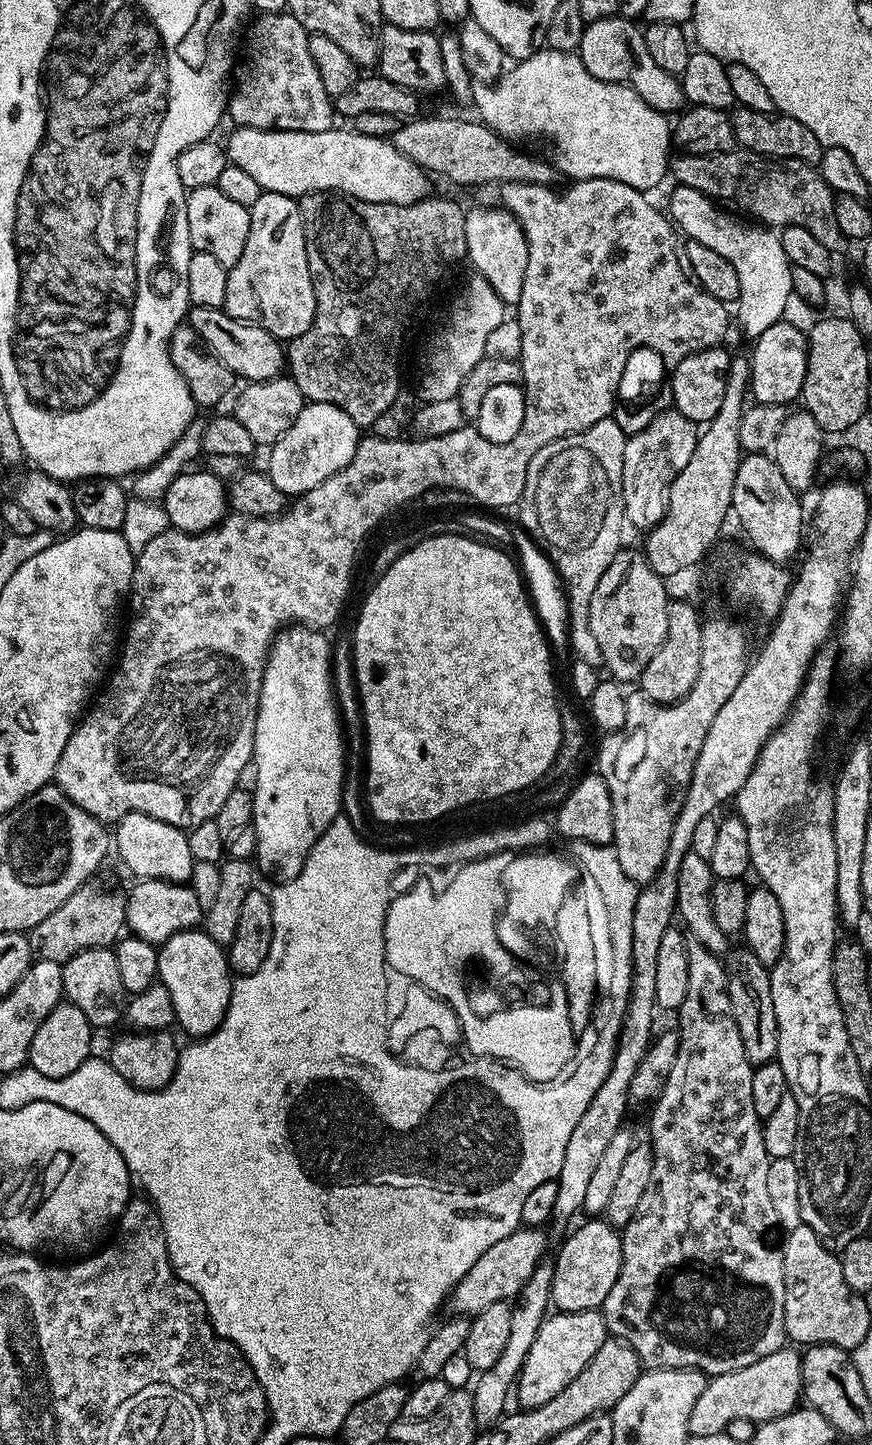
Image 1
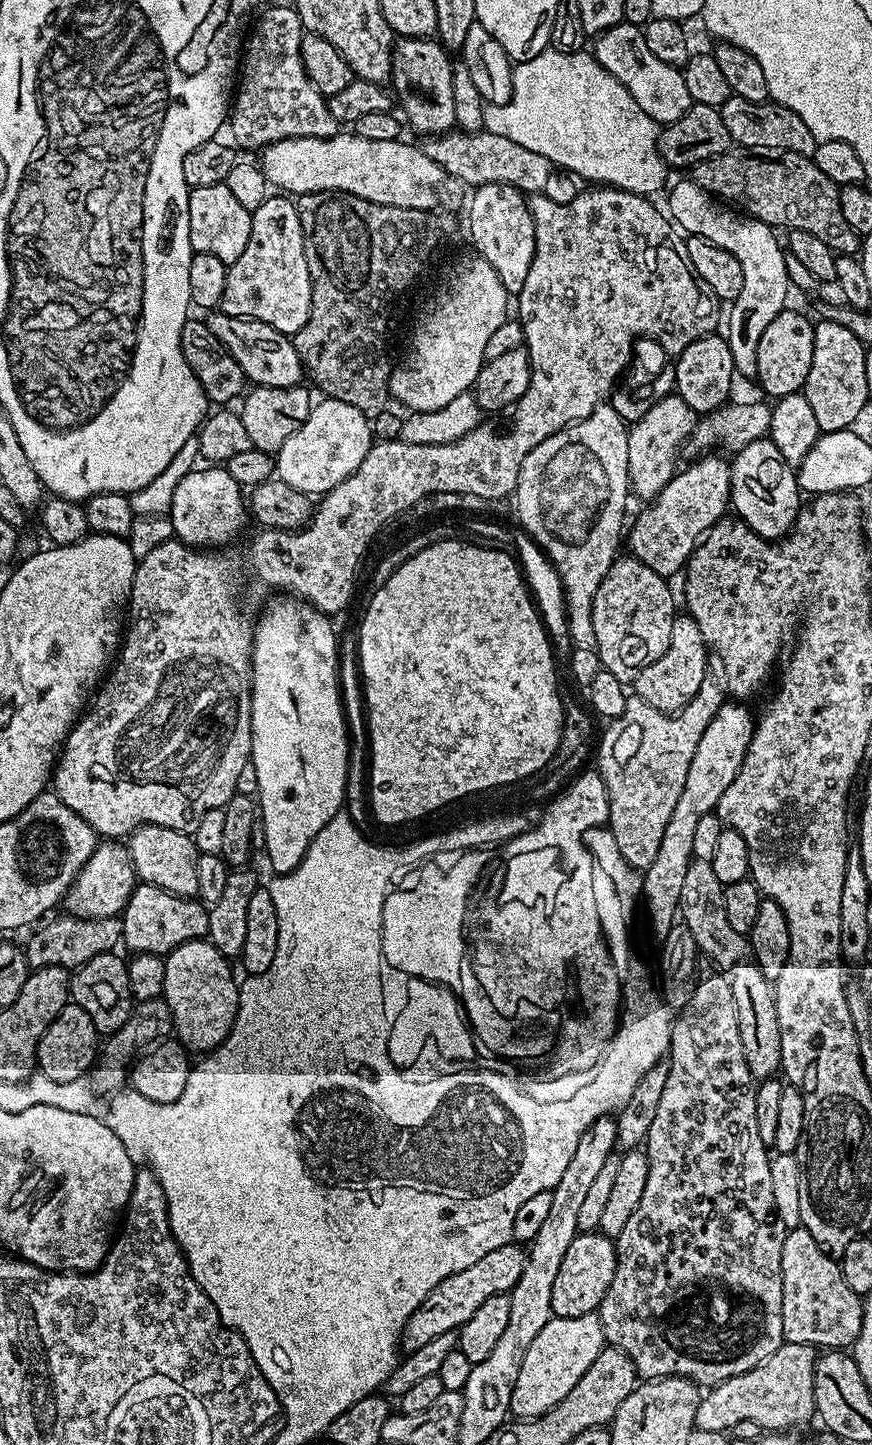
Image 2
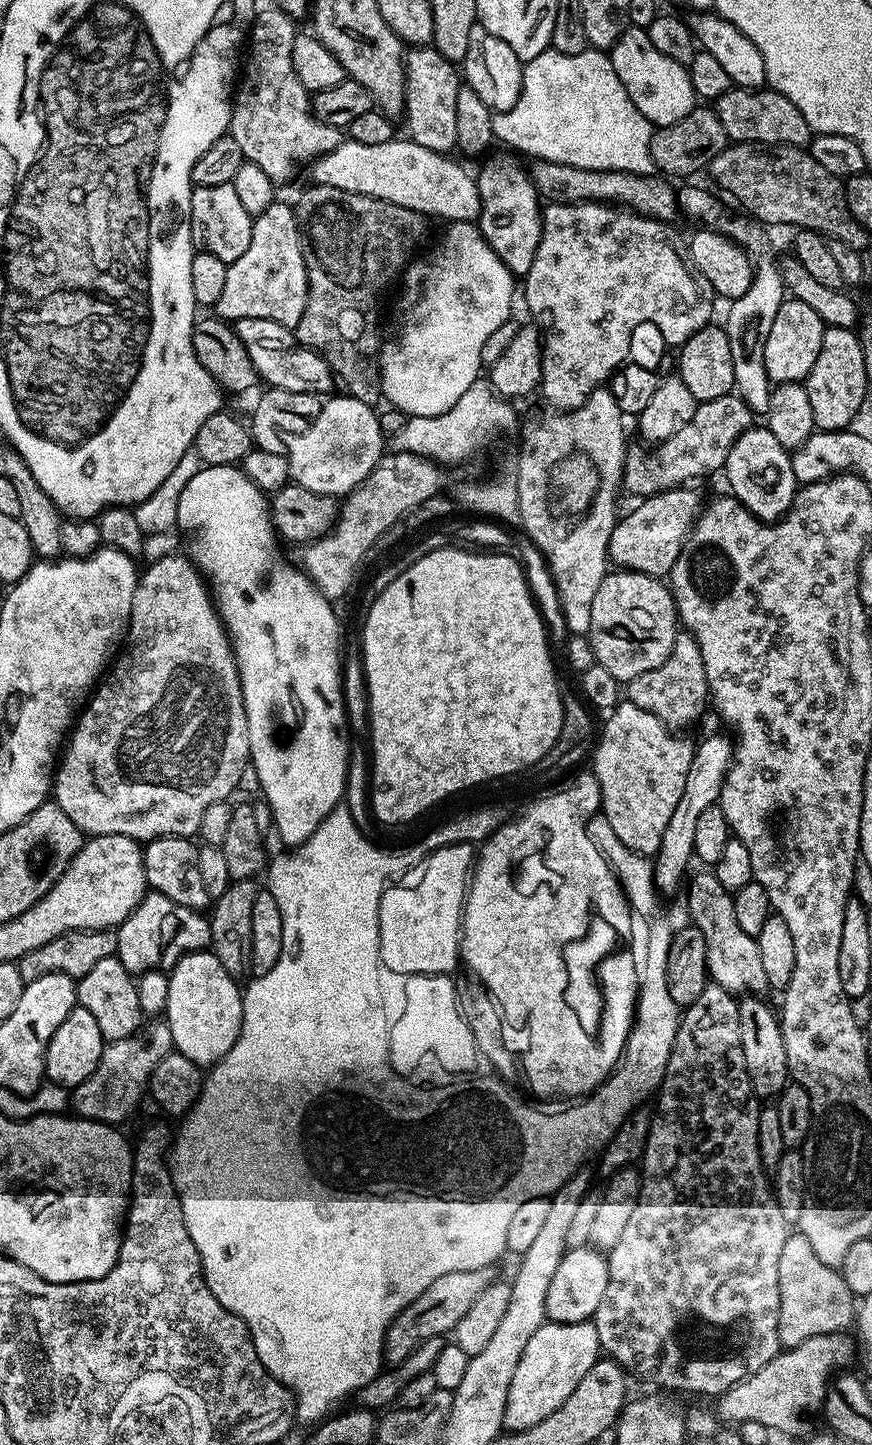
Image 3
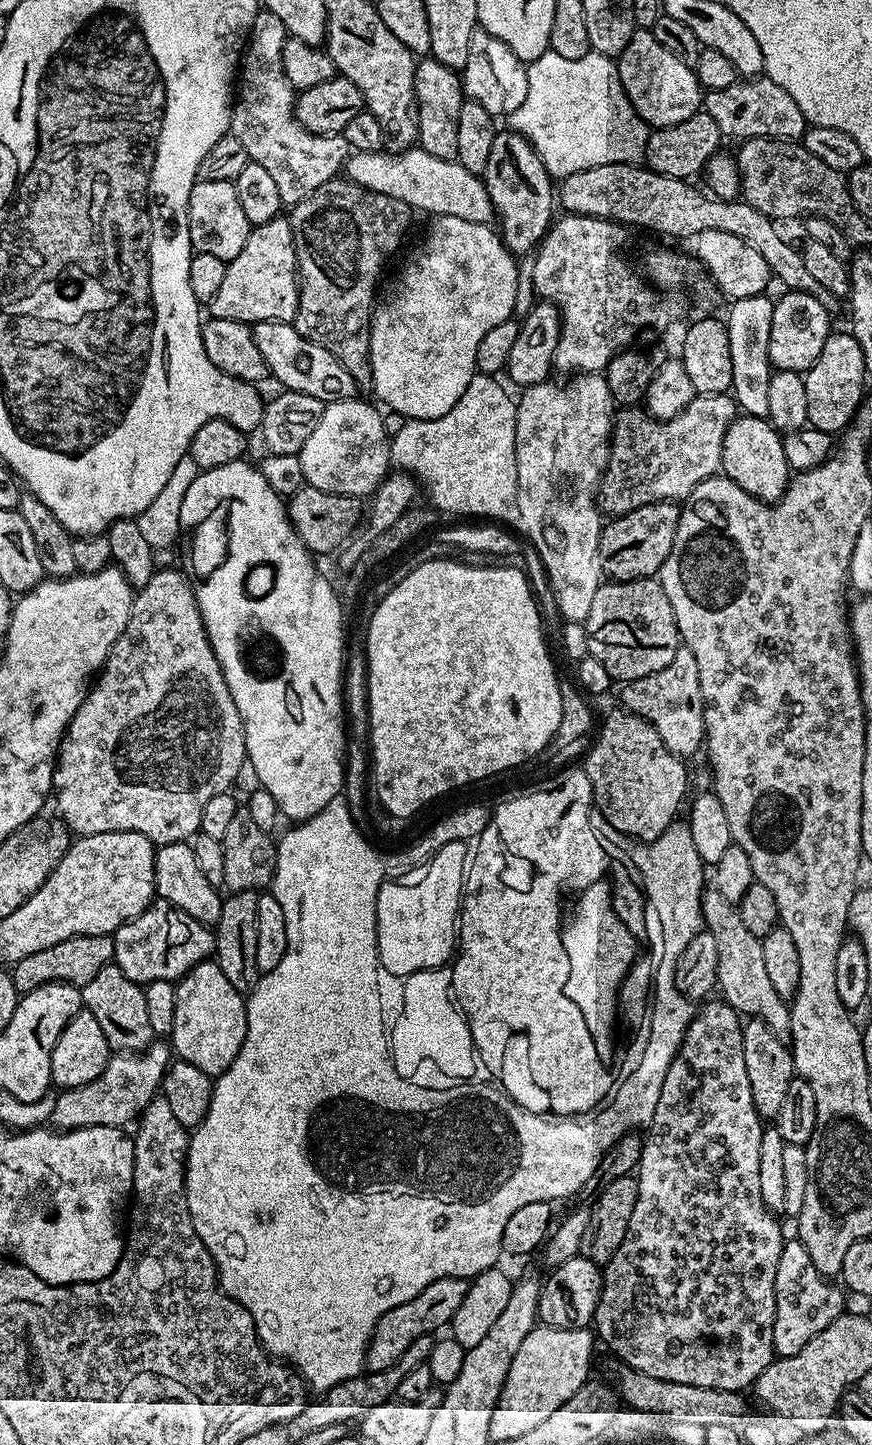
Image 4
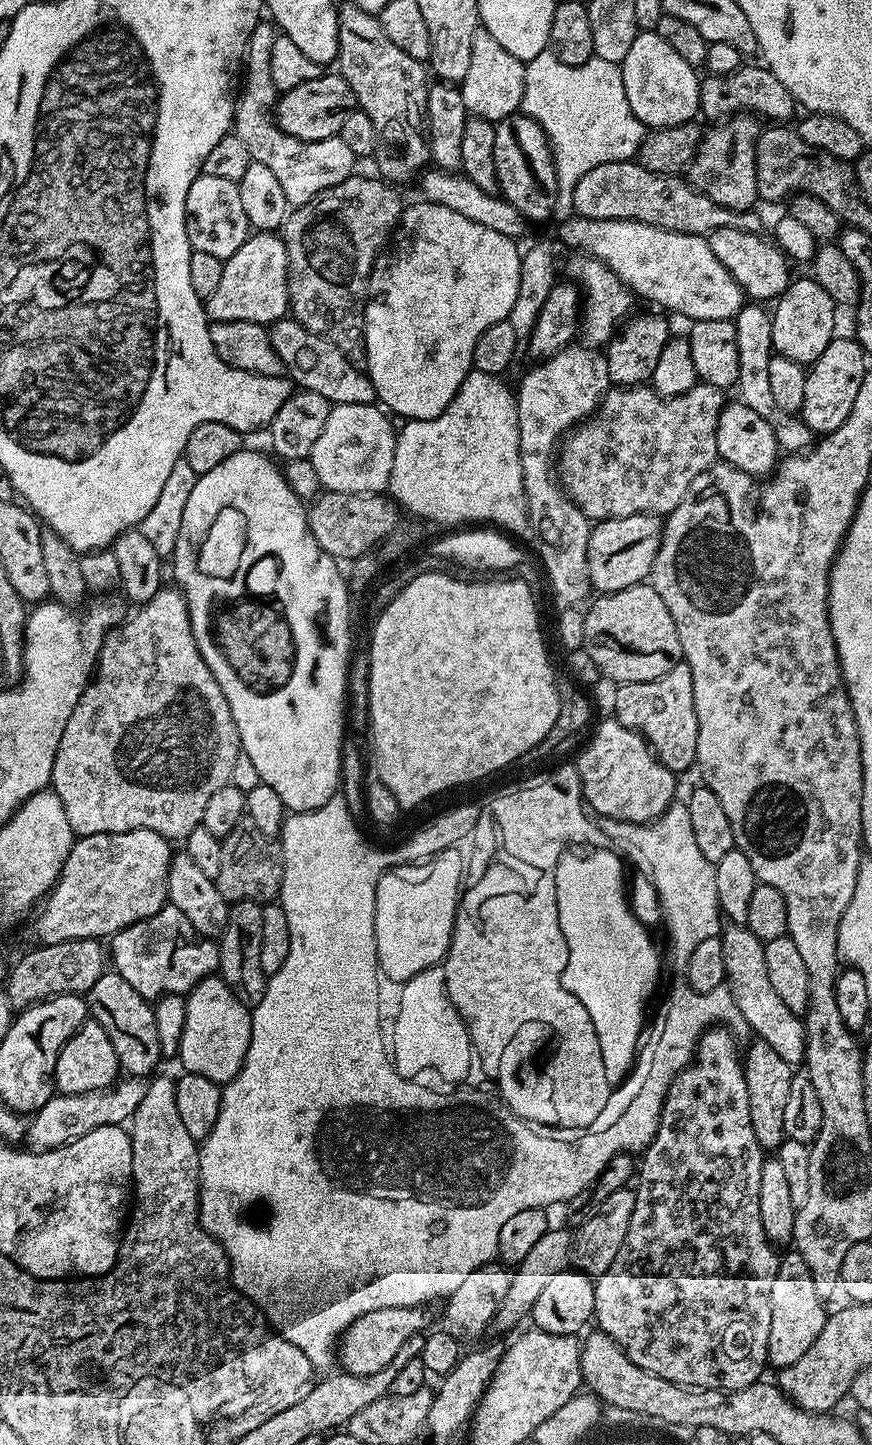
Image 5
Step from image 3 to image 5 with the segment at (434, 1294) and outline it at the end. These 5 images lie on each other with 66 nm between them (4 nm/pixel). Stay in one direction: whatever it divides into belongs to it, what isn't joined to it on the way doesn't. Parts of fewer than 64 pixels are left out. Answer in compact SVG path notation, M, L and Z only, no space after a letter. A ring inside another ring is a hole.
M386 1306L382 1310L370 1310L362 1314L362 1318L355 1320L338 1341L339 1367L350 1374L375 1374L378 1370L386 1370L398 1350L402 1350L402 1345L412 1336L421 1335L429 1327L424 1311L420 1306Z

